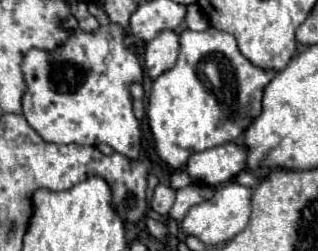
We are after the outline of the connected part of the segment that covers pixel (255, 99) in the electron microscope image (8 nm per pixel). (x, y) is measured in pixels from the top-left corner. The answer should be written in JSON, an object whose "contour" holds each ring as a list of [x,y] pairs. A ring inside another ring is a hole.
{"contour":[[[209,27],[205,31],[181,31],[181,53],[177,63],[161,73],[153,81],[153,89],[147,103],[147,119],[151,133],[155,137],[155,151],[157,155],[171,167],[171,169],[183,169],[189,155],[195,151],[205,151],[217,145],[223,145],[227,141],[235,141],[241,137],[241,133],[247,129],[247,125],[261,113],[261,97],[267,83],[277,73],[271,69],[259,69],[251,65],[239,51],[235,37],[231,33],[219,31],[215,27]],[[211,53],[221,53],[231,61],[231,67],[235,69],[235,101],[221,101],[209,89],[197,73],[197,65],[203,57]]]}

